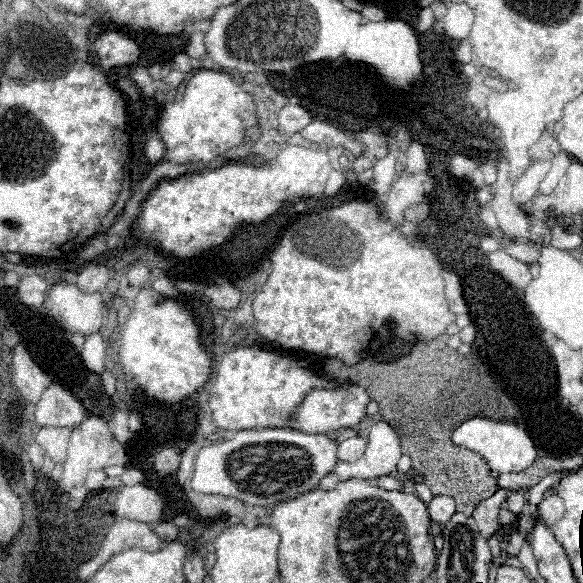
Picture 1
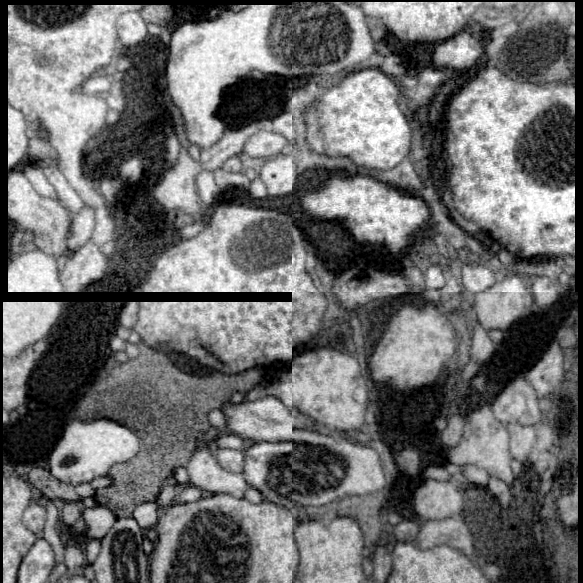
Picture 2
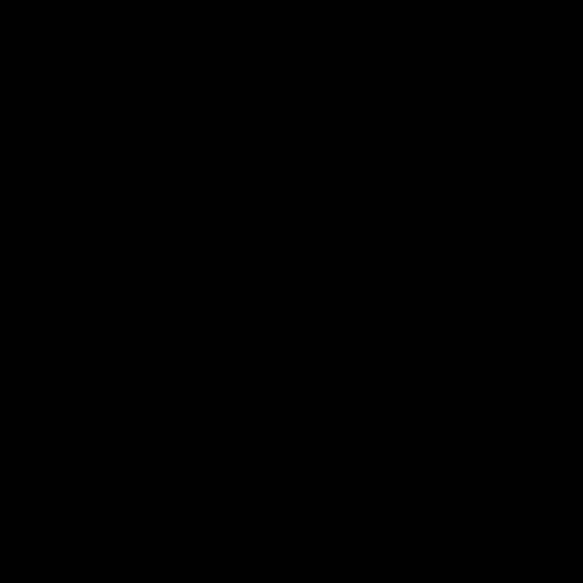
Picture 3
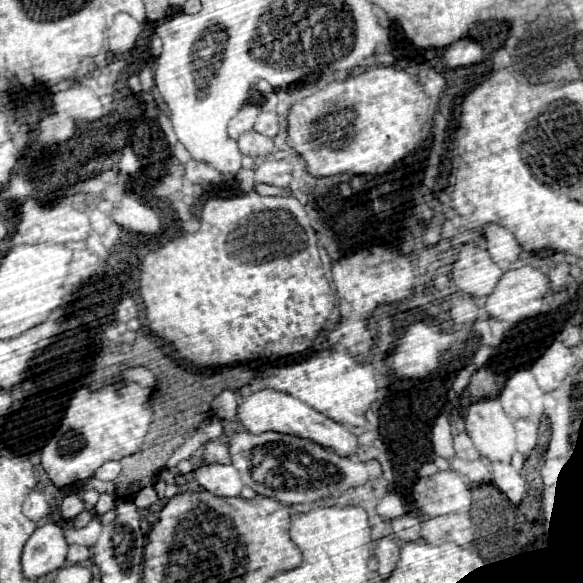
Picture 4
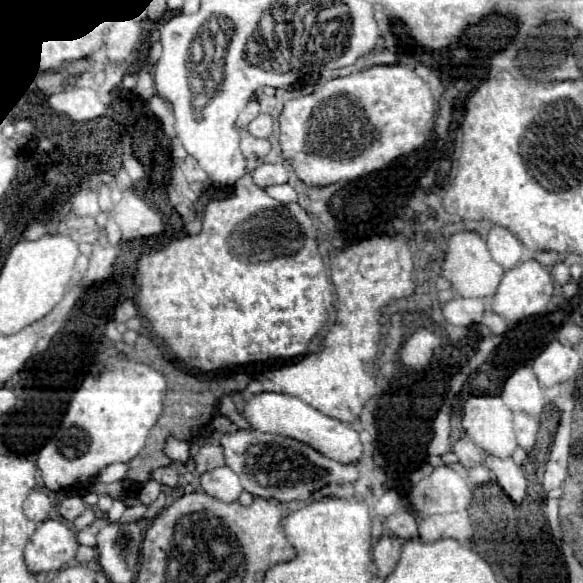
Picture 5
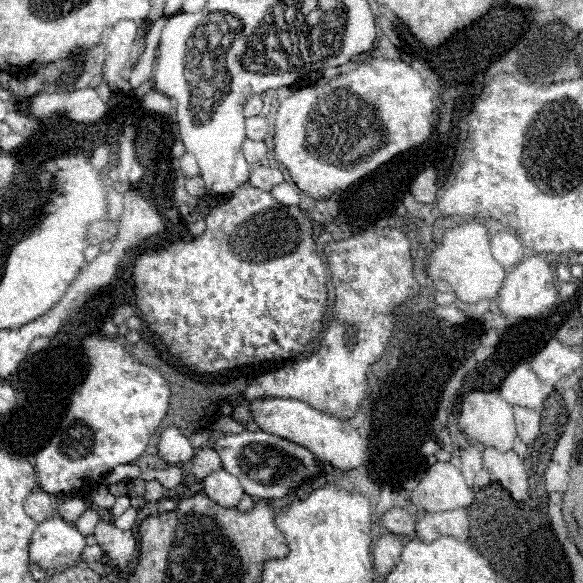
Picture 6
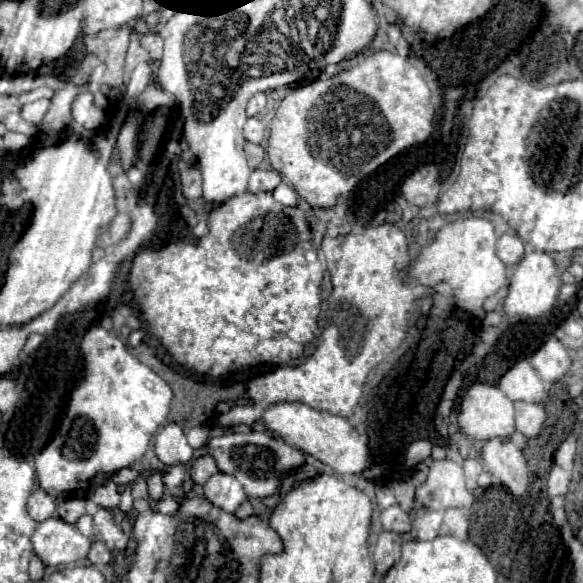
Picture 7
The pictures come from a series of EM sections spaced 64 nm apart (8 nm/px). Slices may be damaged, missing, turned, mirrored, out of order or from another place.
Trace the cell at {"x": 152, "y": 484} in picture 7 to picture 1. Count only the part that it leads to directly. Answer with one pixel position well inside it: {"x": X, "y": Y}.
{"x": 440, "y": 508}

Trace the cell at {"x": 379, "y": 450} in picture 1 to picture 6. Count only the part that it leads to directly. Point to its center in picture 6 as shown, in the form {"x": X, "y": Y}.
{"x": 226, "y": 490}

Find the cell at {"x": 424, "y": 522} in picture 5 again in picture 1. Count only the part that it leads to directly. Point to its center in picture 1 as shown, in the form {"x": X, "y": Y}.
{"x": 123, "y": 534}

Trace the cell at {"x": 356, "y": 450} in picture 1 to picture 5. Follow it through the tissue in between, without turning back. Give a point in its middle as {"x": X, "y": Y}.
{"x": 211, "y": 456}

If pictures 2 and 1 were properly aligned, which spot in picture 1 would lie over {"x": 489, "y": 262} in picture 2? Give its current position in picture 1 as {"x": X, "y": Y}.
{"x": 85, "y": 260}

